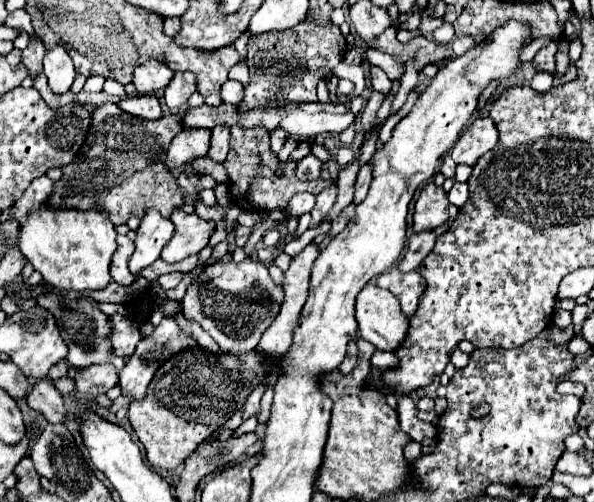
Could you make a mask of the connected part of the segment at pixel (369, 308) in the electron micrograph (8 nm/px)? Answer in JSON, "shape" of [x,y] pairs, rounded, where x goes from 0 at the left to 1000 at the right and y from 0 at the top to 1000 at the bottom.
{"shape":[[[630,566],[603,586],[599,637],[606,669],[636,697],[663,701],[687,665],[687,633],[673,622],[667,590]]]}

